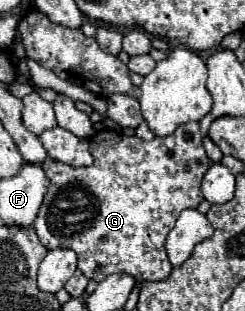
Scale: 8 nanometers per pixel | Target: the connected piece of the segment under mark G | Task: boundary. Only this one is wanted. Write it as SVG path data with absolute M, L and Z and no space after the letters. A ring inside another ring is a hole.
M185 123L181 127L177 127L177 131L169 137L155 137L153 141L141 141L139 137L135 135L121 135L119 131L99 131L95 133L91 139L89 139L89 151L95 159L95 163L91 167L65 167L65 163L59 163L59 161L53 161L53 159L47 159L41 167L45 169L45 175L49 177L51 185L49 185L49 191L45 195L45 201L41 205L41 211L39 211L39 217L35 219L33 223L33 229L39 237L39 241L47 247L47 249L57 249L57 247L65 247L65 249L73 249L77 253L77 267L79 271L83 271L85 277L89 279L95 279L95 281L101 281L105 279L107 275L111 273L127 273L135 279L141 281L161 281L161 279L167 279L167 275L171 273L171 263L167 259L167 253L165 253L165 237L167 233L171 231L171 227L175 225L179 213L183 209L195 209L201 201L203 201L203 195L201 195L201 179L205 175L205 171L209 169L209 157L205 155L205 147L203 147L203 137L199 133L199 123Z

